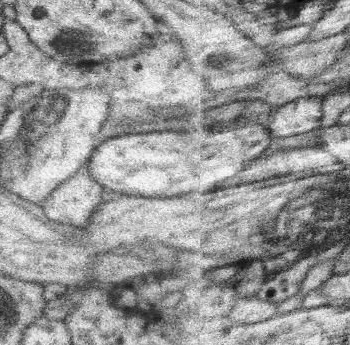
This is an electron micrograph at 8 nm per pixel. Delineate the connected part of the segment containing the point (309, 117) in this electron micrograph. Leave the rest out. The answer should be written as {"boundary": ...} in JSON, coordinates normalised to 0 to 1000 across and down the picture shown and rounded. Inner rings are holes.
{"boundary":[[[860,284],[791,313],[771,377],[786,406],[911,377],[929,333],[926,284]]]}

